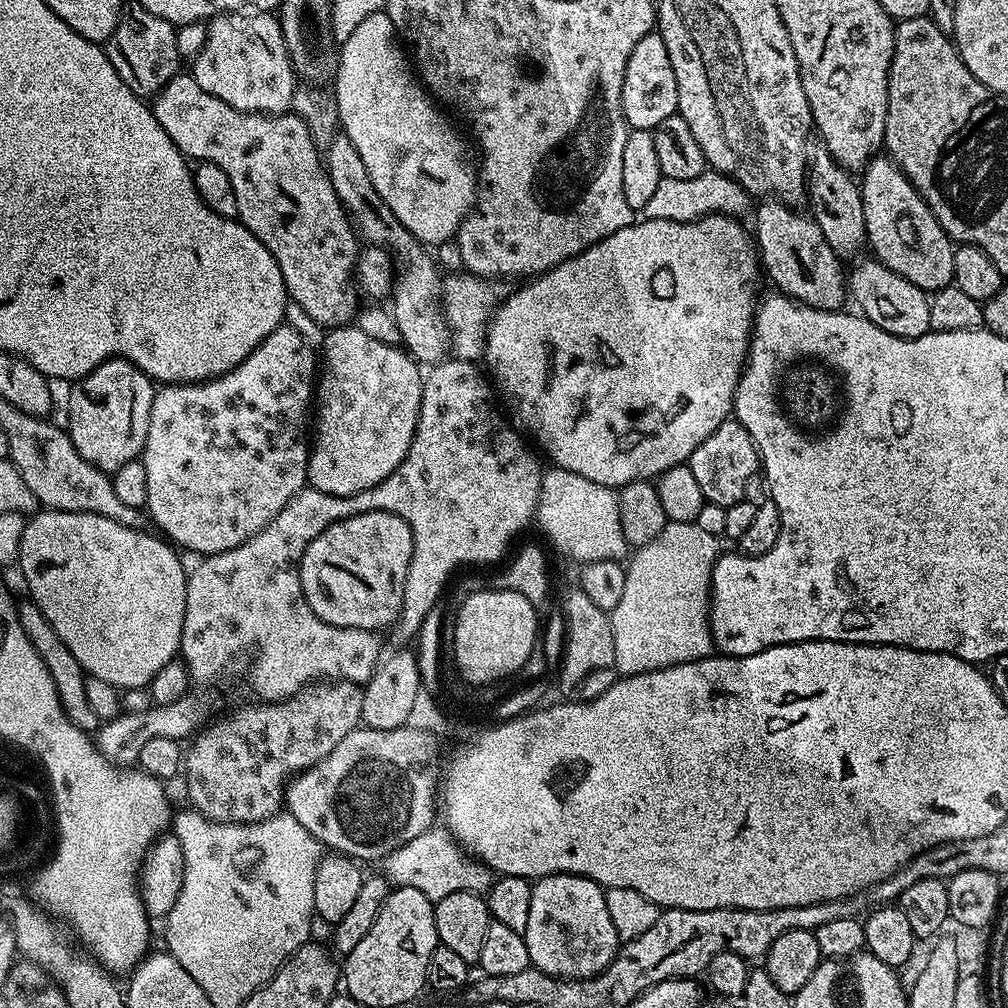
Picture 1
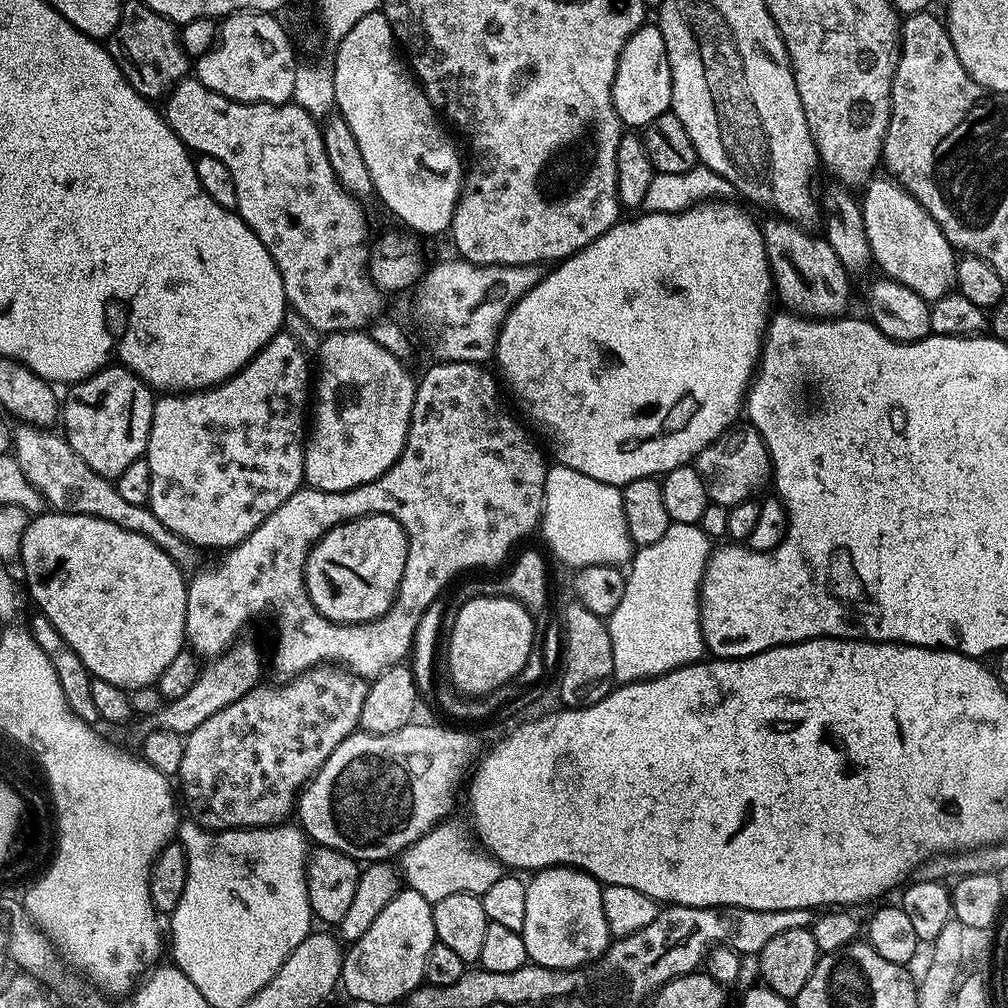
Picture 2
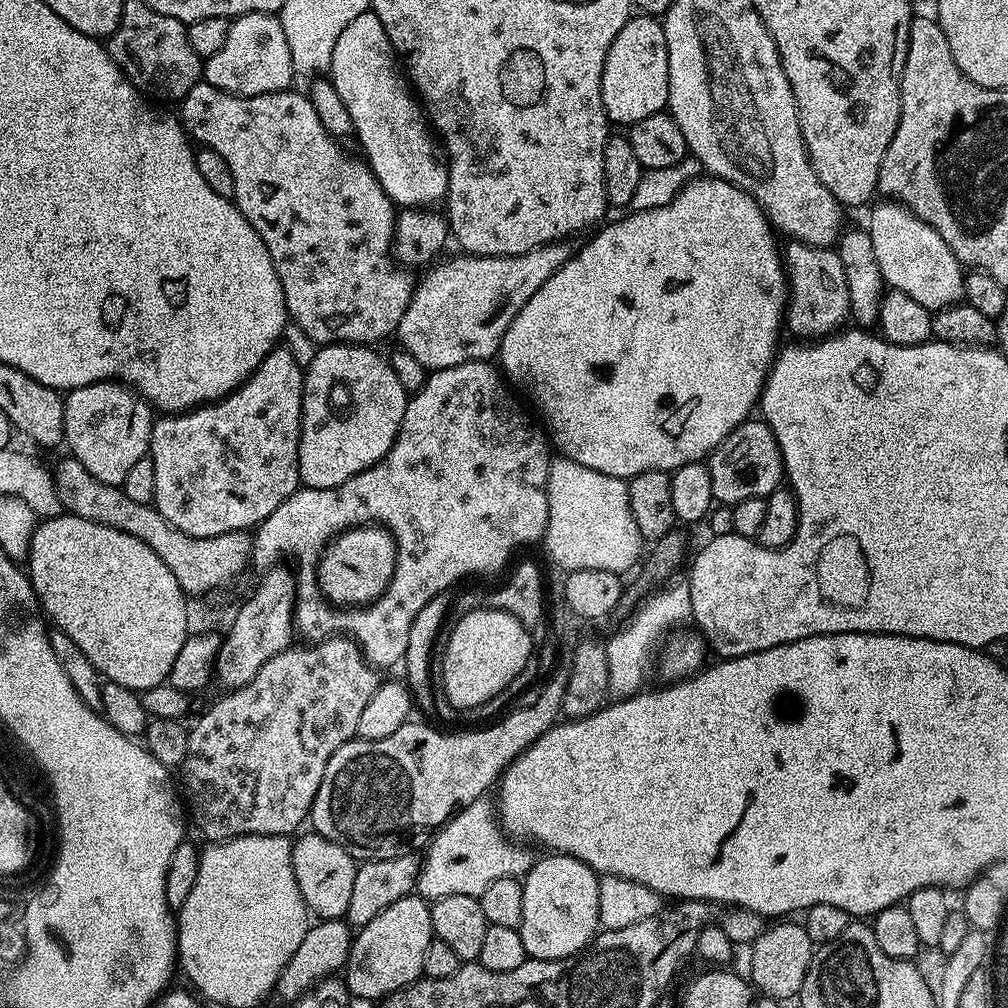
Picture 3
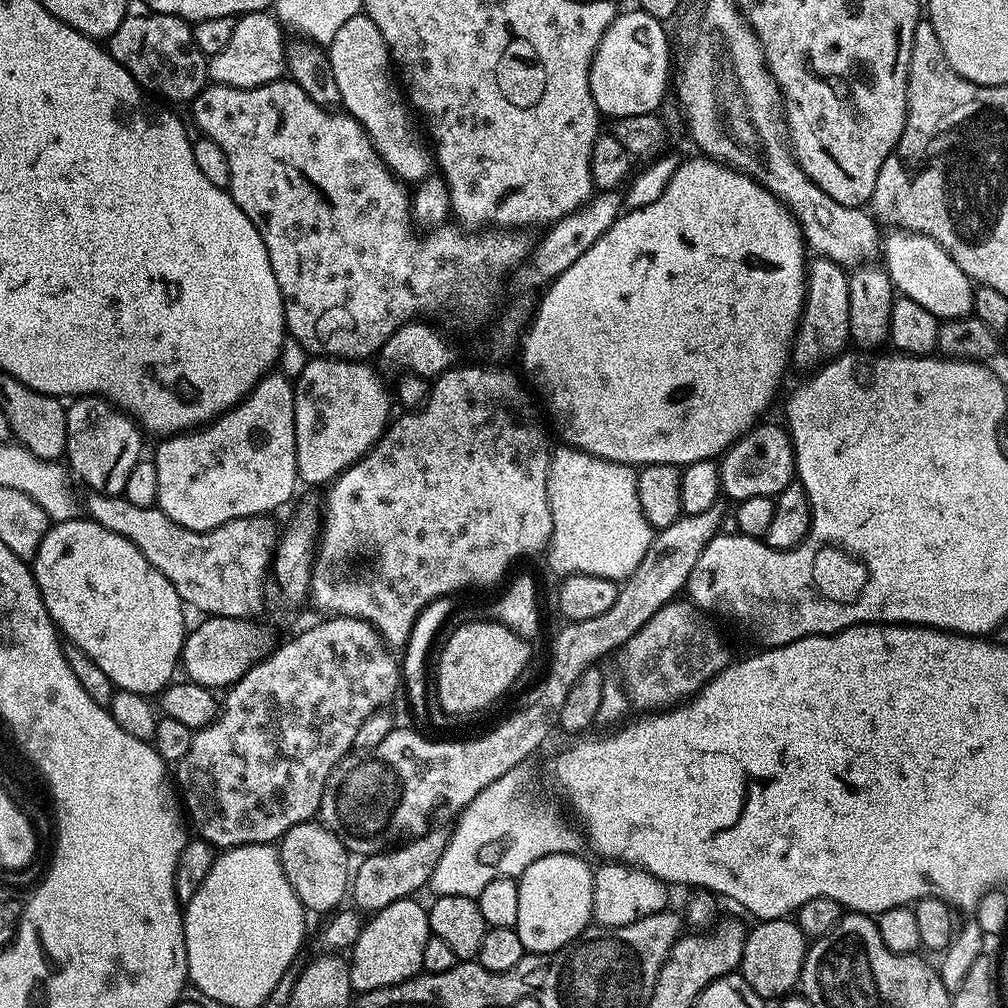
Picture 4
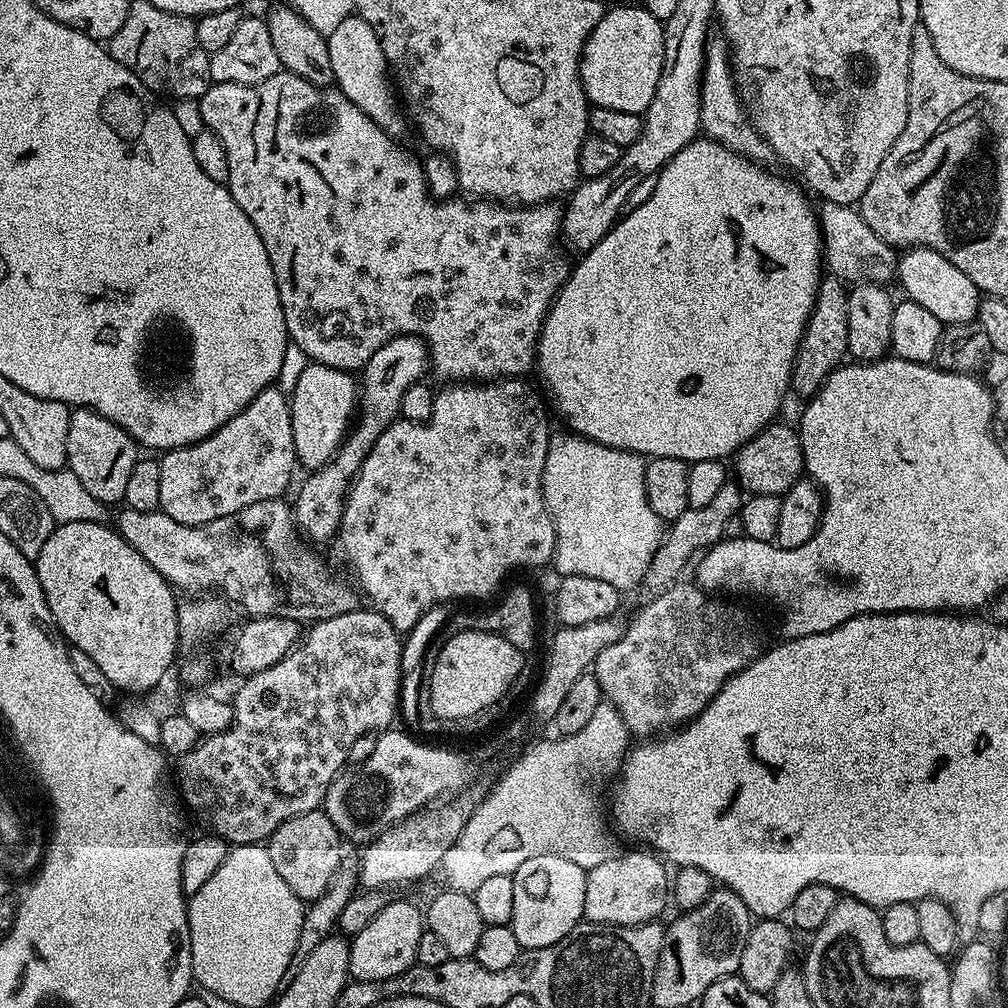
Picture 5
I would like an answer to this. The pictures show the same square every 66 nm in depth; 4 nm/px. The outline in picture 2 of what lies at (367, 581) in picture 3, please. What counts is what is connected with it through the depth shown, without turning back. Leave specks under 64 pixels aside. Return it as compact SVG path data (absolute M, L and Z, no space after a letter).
M381 512L356 516L334 526L308 551L304 581L310 602L336 624L366 624L378 619L390 610L400 588L407 549L408 539L402 526L393 516Z

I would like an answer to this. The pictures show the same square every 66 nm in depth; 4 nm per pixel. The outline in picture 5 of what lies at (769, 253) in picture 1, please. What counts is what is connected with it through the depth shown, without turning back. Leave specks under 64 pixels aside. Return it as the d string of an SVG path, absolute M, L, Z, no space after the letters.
M828 274L821 279L820 288L816 291L816 301L808 319L804 336L800 339L800 348L796 352L796 361L792 367L793 393L810 398L824 385L826 377L835 368L845 363L848 356L848 339L846 338L846 314L848 313L849 289L844 281L837 280Z

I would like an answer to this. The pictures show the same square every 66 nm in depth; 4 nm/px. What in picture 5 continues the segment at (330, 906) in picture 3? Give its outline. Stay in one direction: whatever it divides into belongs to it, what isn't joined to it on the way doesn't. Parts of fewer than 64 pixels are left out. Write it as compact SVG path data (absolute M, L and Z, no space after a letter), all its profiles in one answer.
M309 810L306 814L298 814L282 822L282 826L278 826L278 830L274 830L274 834L266 841L274 870L278 870L282 882L294 890L296 897L305 902L319 900L327 893L336 872L342 867L340 844L340 831L323 810Z

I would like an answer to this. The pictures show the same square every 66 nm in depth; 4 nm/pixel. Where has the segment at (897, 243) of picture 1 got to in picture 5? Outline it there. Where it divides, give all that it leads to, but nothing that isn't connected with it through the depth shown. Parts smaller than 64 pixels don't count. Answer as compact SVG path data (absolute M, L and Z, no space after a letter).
M929 248L907 249L898 260L898 284L904 287L903 295L907 299L918 302L918 306L926 306L926 310L930 310L930 314L934 314L934 318L938 318L941 325L947 326L976 320L976 311L982 299L980 289L974 286L974 282L970 282L970 278L966 278L966 274L962 274L962 270L958 270L958 266L954 266L952 262L948 262L942 254L934 250Z

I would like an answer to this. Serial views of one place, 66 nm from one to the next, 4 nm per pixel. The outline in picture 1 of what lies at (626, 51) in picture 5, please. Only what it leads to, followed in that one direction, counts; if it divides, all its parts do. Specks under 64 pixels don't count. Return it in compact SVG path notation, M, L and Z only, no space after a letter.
M659 31L647 32L634 46L626 62L626 74L622 82L622 110L629 129L654 130L666 118L677 115L678 82L674 78L674 66L670 66L670 54L666 54L666 42Z

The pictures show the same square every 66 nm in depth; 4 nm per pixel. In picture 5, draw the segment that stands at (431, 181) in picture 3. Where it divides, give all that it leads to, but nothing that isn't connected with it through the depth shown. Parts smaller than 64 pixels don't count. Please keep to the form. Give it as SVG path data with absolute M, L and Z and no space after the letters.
M353 14L343 20L333 32L327 33L326 39L335 87L378 127L389 134L396 134L400 128L402 108L398 103L397 89L390 79L388 59L378 42L378 34L374 34L374 26L370 26L370 22L366 22L358 14Z

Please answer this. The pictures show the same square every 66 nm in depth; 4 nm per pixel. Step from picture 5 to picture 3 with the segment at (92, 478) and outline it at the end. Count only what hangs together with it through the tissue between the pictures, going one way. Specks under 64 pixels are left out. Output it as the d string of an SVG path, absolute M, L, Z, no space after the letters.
M93 380L64 396L64 444L98 482L123 485L130 466L149 455L153 423L148 401L116 380Z

